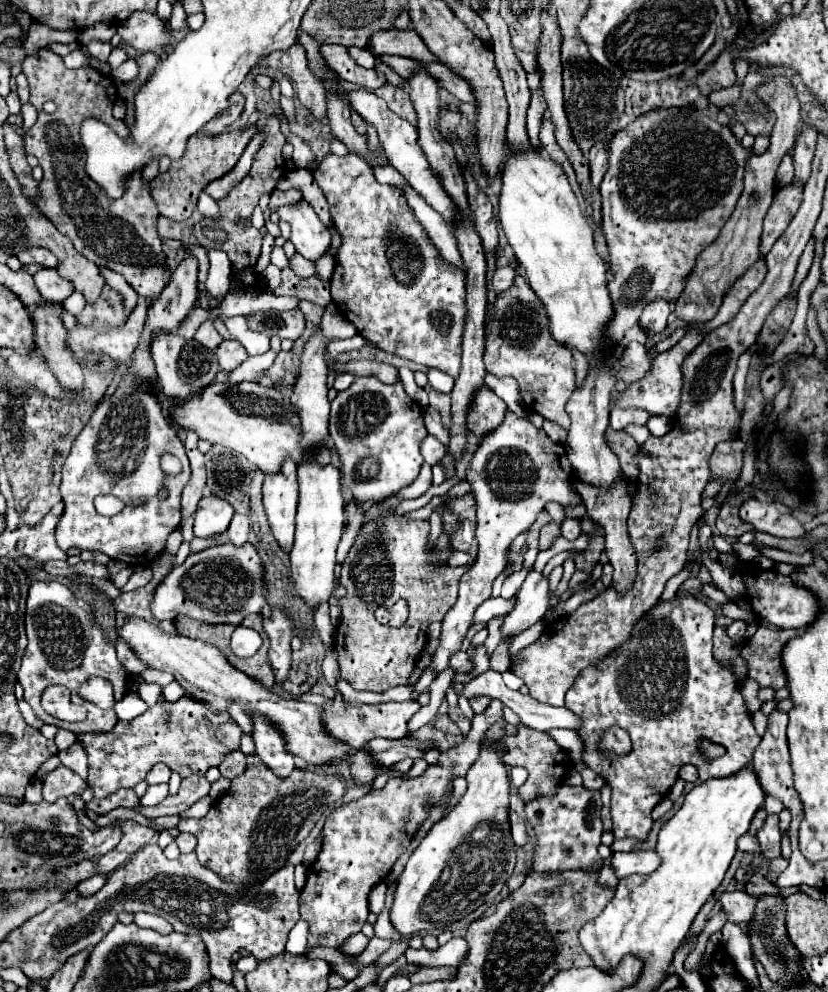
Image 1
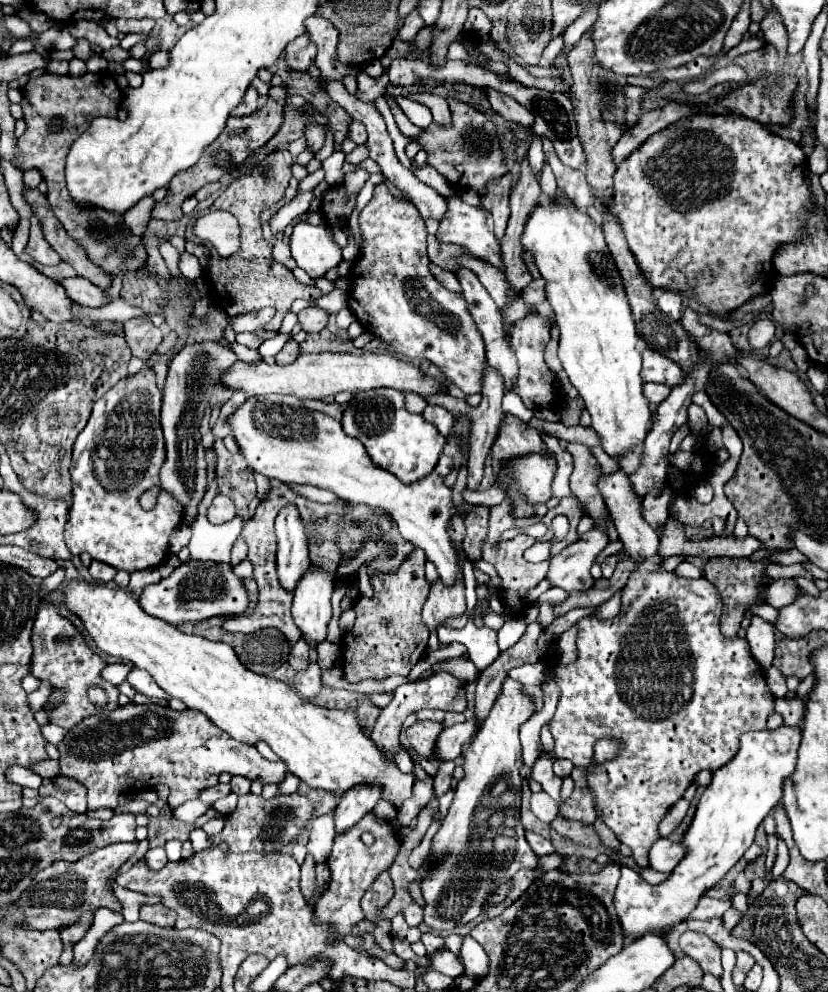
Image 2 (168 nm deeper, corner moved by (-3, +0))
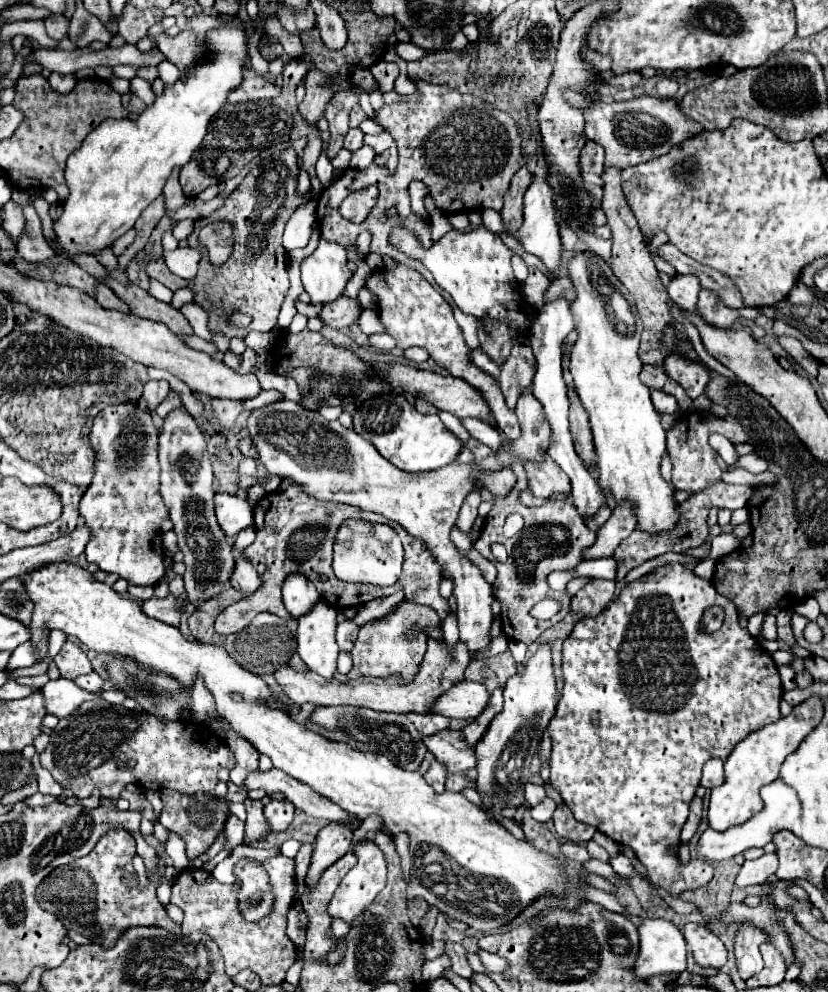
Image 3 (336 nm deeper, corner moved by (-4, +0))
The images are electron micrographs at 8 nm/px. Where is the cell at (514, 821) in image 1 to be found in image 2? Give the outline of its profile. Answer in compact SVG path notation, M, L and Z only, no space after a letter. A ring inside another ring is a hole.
M527 833L527 841L531 845L531 849L537 853L537 855L551 855L551 853L557 853L555 845L547 839L543 839L541 835L535 835L535 833Z

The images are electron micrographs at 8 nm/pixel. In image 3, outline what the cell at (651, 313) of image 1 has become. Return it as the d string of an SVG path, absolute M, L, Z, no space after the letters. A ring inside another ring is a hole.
M676 275L668 285L670 299L686 313L692 313L696 309L698 293L700 293L700 283L698 277L694 275Z

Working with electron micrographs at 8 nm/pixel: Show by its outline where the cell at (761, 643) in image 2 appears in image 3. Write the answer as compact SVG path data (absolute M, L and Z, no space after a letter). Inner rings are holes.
M766 613L760 635L762 635L762 641L776 641L778 639L778 635L776 635L776 617L772 613Z

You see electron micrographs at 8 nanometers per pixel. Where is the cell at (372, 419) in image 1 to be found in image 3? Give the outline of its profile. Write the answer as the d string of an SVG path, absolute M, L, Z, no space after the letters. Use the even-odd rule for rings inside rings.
M392 391L362 401L362 405L356 407L352 421L352 429L366 441L370 441L384 459L394 463L394 467L410 473L434 471L438 467L444 467L456 459L462 447L458 437L444 427L438 415L418 413L404 395L396 395Z

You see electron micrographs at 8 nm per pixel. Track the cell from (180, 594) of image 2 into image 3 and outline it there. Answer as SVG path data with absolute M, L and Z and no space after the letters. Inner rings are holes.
M168 593L162 599L160 597L152 597L152 599L142 603L142 611L148 617L154 617L154 619L164 621L164 623L170 623L174 627L180 625L180 619L182 619L182 613L186 611L186 607L190 607L190 601L186 599L186 595L174 597L172 593Z

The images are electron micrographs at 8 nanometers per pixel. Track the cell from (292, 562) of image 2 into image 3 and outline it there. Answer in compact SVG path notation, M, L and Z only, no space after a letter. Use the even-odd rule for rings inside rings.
M294 571L294 575L288 575L282 583L282 597L284 605L290 611L292 617L300 617L306 611L314 607L316 601L320 601L320 595L310 579L302 575L300 571Z

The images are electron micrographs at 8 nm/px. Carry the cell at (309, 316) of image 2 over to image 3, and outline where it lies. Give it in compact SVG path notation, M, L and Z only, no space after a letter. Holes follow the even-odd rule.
M338 297L334 303L326 303L318 315L318 319L334 329L344 329L352 323L356 323L358 315L360 315L360 307L356 303L356 299L348 299L348 297Z

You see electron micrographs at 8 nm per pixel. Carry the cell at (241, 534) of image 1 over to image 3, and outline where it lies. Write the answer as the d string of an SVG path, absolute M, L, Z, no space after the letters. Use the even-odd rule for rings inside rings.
M242 553L236 557L234 575L230 577L230 585L232 585L234 589L244 591L244 593L254 593L254 591L260 587L258 573L254 571L252 563L250 563Z

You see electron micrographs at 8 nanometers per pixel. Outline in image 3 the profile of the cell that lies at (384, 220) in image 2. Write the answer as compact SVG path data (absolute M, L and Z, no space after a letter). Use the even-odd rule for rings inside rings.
M394 259L394 269L376 269L370 279L366 281L366 289L376 297L376 311L380 315L380 323L384 325L386 333L396 339L396 345L400 349L408 347L422 347L430 353L430 357L444 367L450 375L466 379L472 387L478 387L482 391L482 397L486 399L490 411L494 413L496 423L500 429L510 437L518 439L520 435L520 423L514 419L514 413L506 407L500 385L490 377L486 371L478 369L470 361L470 347L464 341L462 329L458 327L450 303L424 279L424 275L400 261Z

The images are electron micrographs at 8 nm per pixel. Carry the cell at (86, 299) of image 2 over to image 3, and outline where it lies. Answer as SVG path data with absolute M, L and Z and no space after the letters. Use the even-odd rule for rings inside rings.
M104 283L96 285L96 301L104 309L116 309L116 311L122 311L122 313L130 313L130 309L126 307L126 303L120 297L116 297L116 293L112 289L108 289Z

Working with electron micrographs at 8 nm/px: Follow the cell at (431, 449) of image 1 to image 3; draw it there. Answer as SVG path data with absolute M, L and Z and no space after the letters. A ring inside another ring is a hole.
M510 469L496 471L494 475L490 475L490 471L478 471L478 479L488 489L492 489L492 495L506 495L508 489L516 483L516 475Z

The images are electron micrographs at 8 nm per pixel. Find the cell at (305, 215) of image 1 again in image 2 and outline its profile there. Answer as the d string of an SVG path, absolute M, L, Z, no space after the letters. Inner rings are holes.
M297 225L291 235L291 253L301 269L307 271L311 279L325 277L329 269L339 267L343 261L341 247L335 243L333 233L325 225Z

